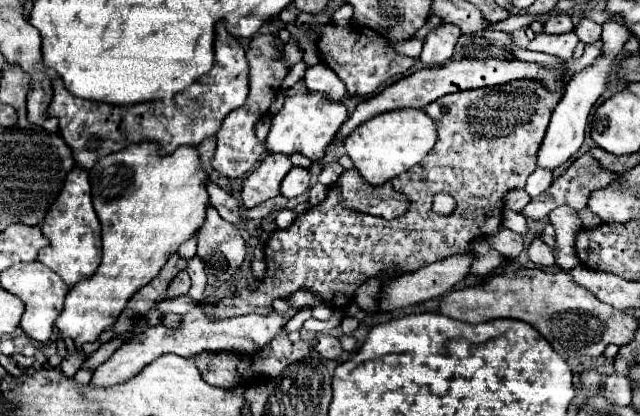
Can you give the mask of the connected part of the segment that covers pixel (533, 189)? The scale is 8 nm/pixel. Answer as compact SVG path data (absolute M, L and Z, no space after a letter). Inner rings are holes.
M537 168L529 178L527 178L525 191L529 196L538 196L547 190L547 186L553 182L553 172Z

